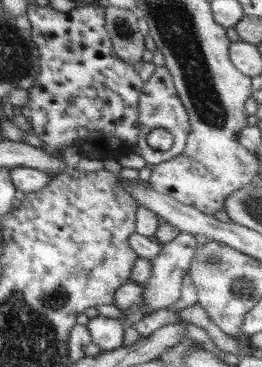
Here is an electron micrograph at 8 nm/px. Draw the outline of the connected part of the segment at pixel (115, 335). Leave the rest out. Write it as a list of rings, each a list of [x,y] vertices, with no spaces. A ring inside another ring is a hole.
[[[98,316],[87,324],[93,334],[93,342],[104,351],[116,350],[124,347],[124,321],[116,318]]]

